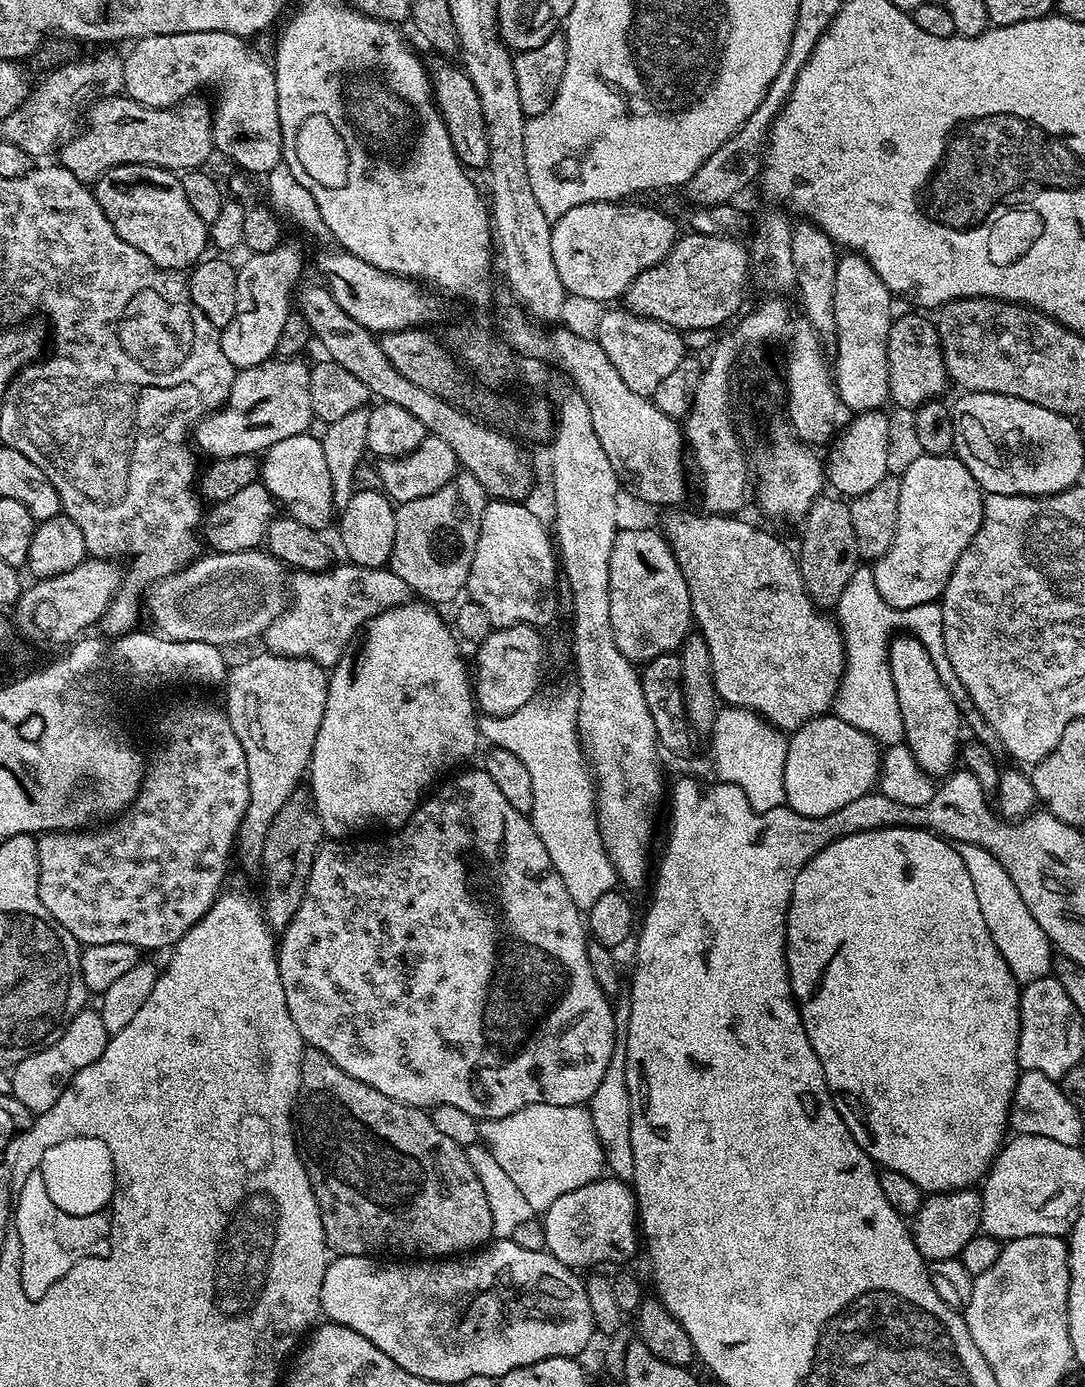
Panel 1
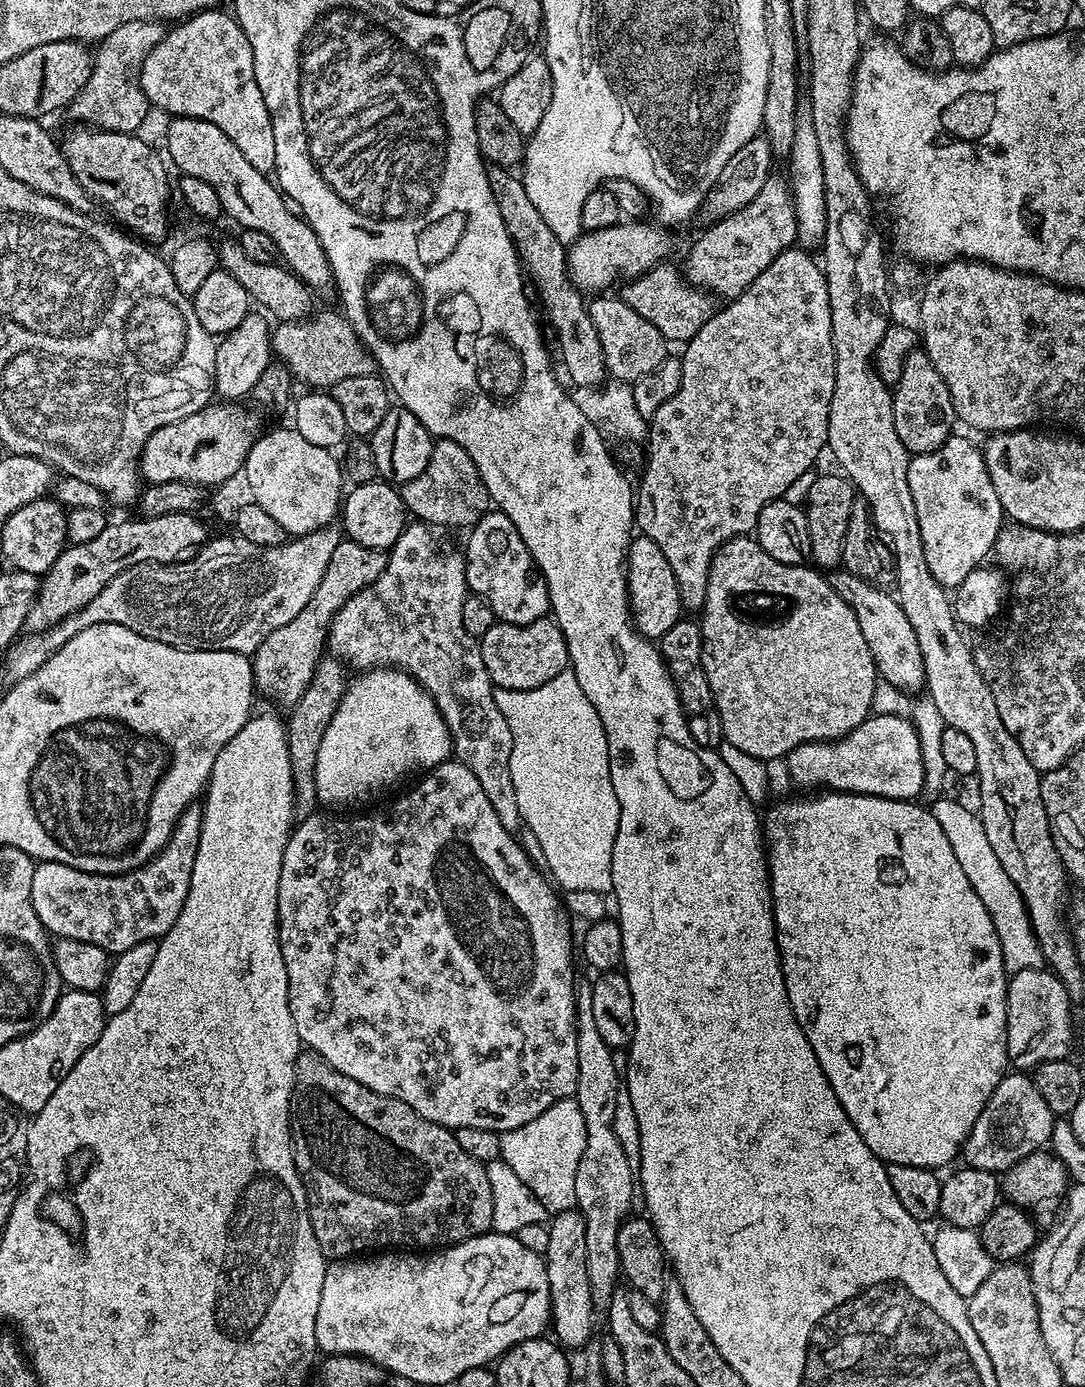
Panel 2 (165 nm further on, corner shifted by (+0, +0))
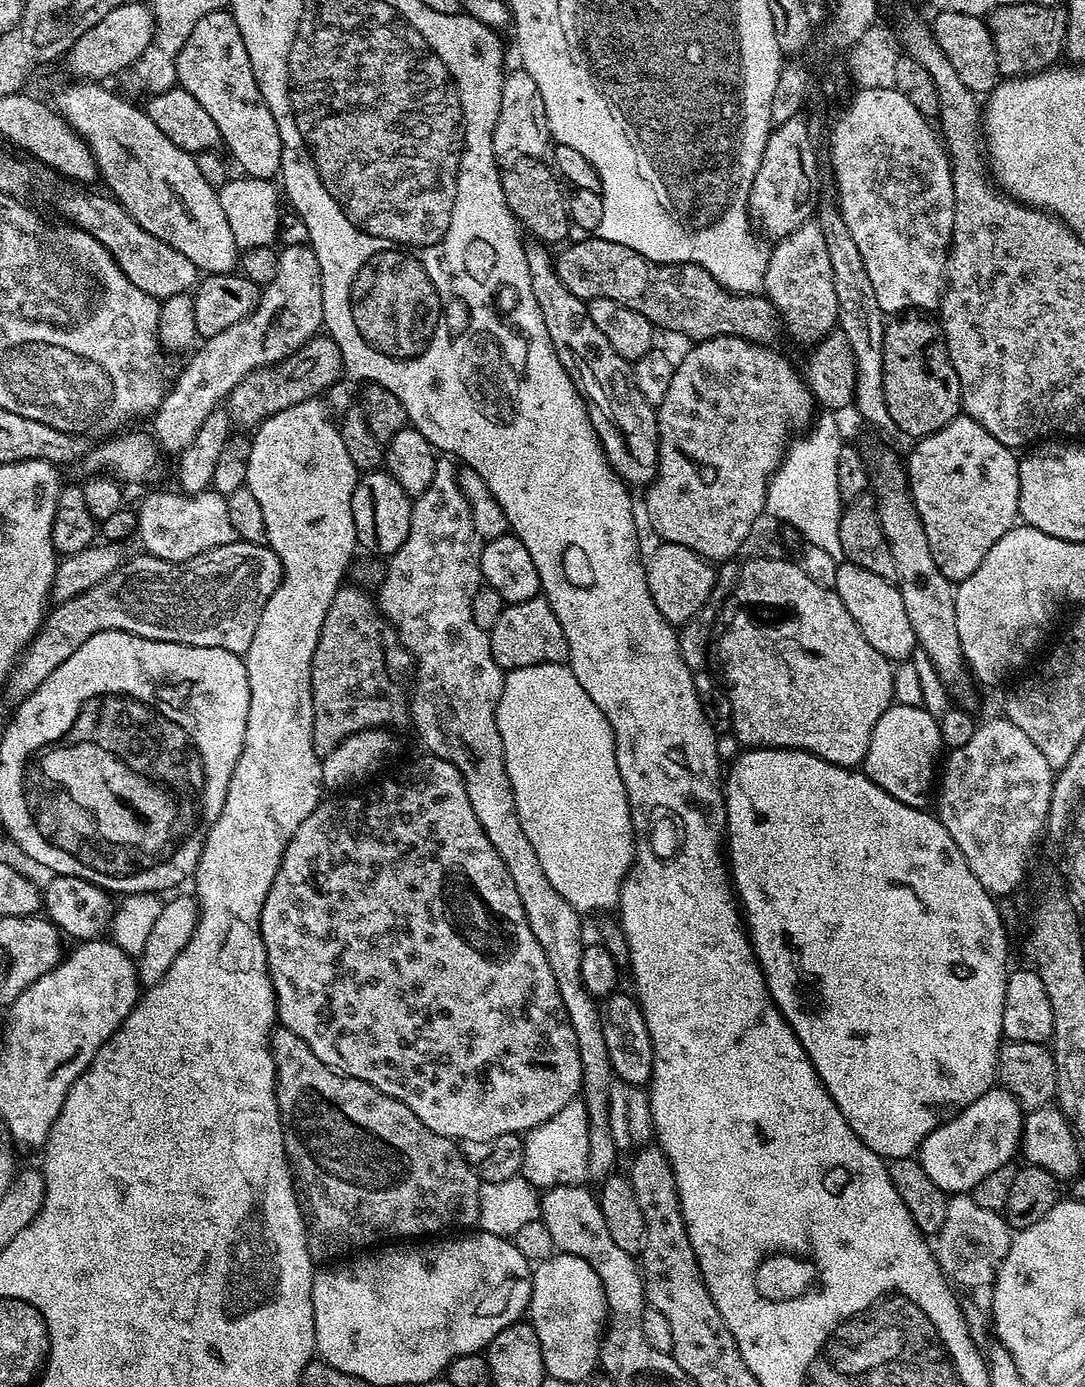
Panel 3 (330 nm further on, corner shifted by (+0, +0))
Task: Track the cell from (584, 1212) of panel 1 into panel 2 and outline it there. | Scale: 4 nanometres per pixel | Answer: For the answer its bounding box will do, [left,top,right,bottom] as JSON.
[546,1211,594,1349]

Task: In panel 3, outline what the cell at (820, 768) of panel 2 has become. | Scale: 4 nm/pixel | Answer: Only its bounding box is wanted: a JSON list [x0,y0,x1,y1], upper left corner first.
[862,702,942,809]

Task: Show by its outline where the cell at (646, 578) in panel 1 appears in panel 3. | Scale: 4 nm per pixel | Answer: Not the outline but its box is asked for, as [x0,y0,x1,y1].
[646,542,717,626]

